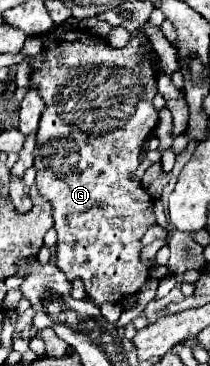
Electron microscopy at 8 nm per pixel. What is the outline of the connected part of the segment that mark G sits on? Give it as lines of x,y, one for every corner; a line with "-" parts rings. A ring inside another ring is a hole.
59,23
51,29
51,33
45,37
45,41
47,41
47,45
41,51
41,55
31,59
31,83
29,83
29,87
37,89
43,103
47,105
43,115
41,115
41,123
39,123
39,131
37,131
37,147
35,147
37,179
35,181
37,181
39,193
47,201
51,201
51,205
53,205
53,219
55,219
55,231
57,231
57,267
67,275
69,281
75,277
81,277
81,281
85,283
87,295
95,305
101,305
105,301
121,301
123,297
135,295
139,291
139,287
149,279
149,269
139,261
139,253
141,253
143,233
151,225
155,225
153,201
151,201
149,193
143,189
143,185
139,181
131,181
129,175
133,171
137,171
137,167
141,163
141,145
159,121
159,113
153,107
153,97
157,93
157,71
149,59
137,57
139,47
141,47
141,37
133,37
123,49
117,49
117,47
111,47
105,39
101,39
99,35
95,35
91,31
83,31
83,29
69,31
69,29
65,29
63,23

